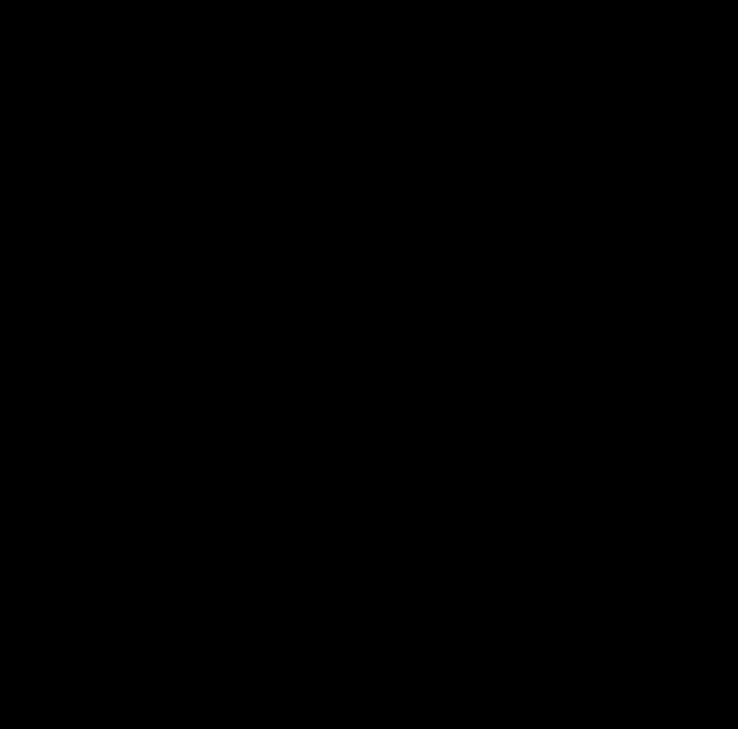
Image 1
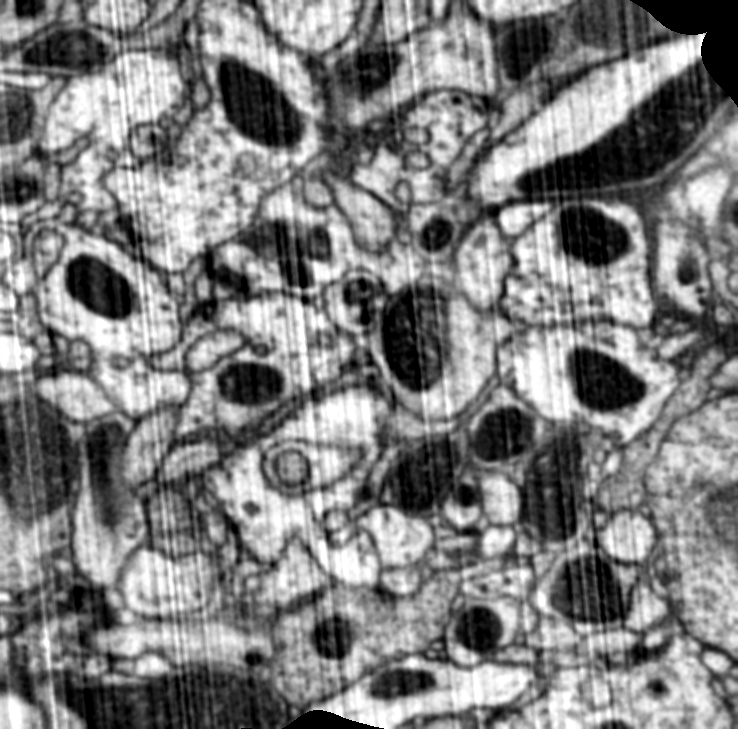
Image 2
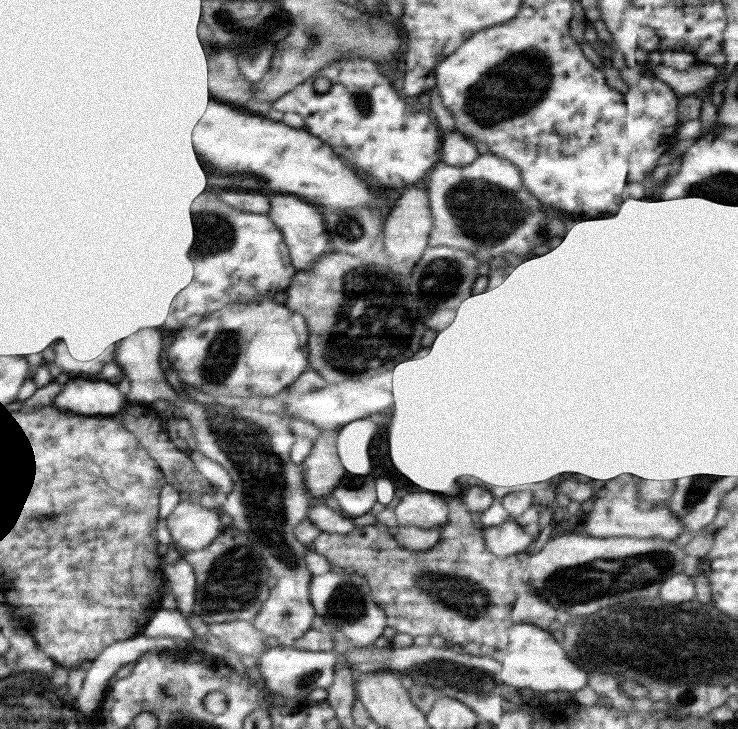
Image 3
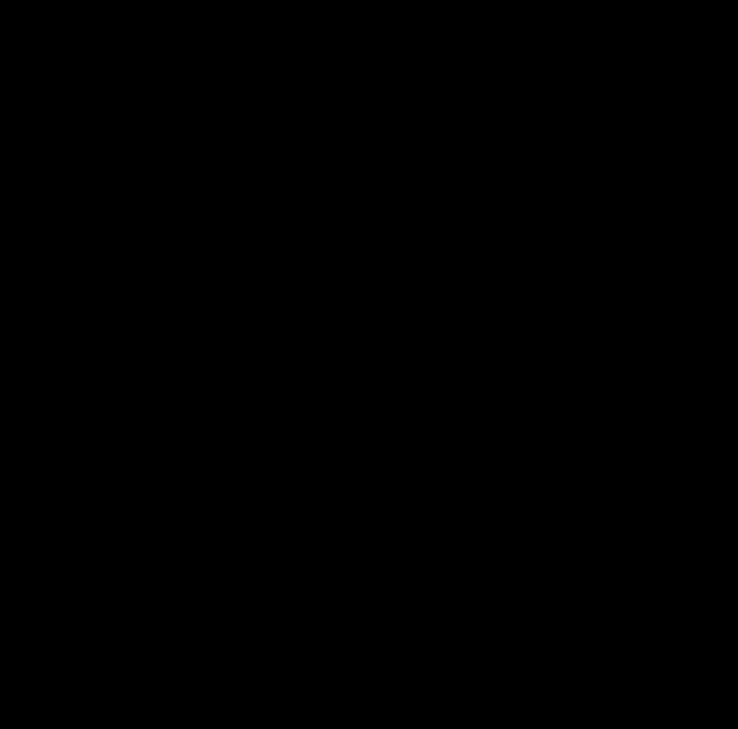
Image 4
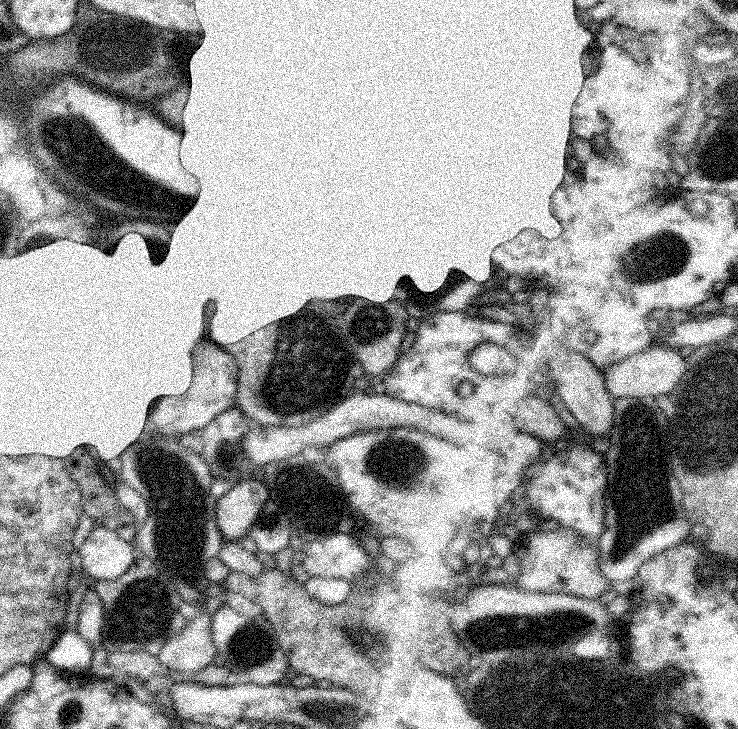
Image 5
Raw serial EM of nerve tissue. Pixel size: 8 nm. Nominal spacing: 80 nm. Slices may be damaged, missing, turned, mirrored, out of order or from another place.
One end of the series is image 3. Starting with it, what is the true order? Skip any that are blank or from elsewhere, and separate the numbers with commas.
3, 5, 2

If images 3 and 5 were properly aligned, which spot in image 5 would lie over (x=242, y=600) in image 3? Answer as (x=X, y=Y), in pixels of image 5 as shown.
(x=149, y=630)

